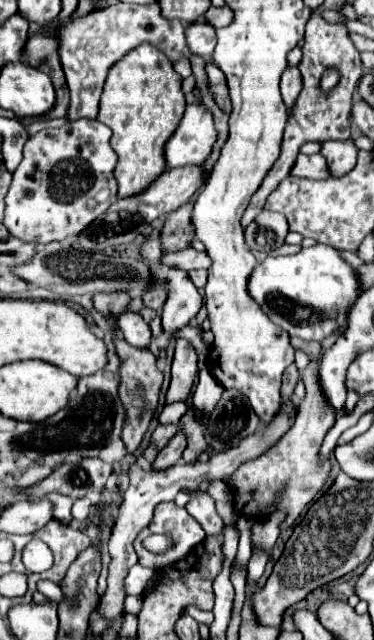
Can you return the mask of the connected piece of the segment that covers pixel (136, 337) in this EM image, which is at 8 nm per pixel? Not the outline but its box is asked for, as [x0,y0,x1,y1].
[118,311,152,349]

